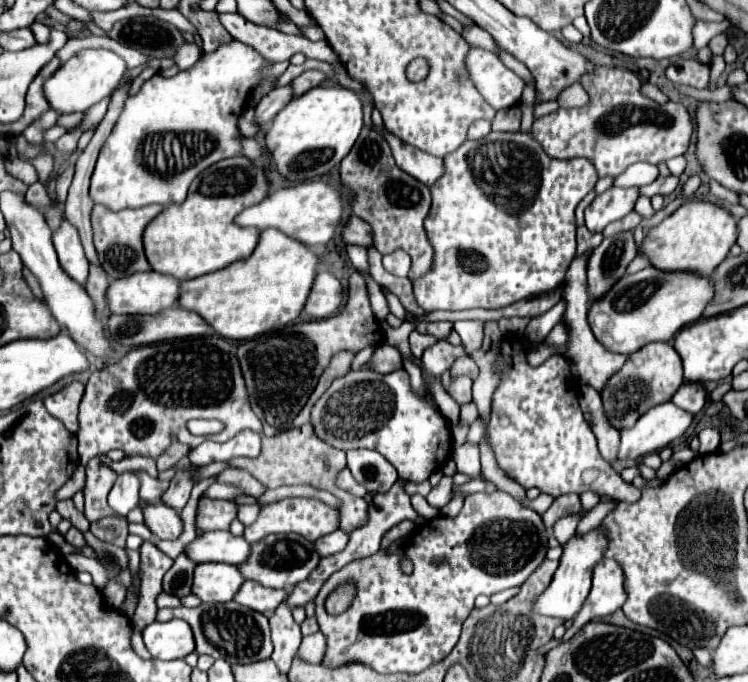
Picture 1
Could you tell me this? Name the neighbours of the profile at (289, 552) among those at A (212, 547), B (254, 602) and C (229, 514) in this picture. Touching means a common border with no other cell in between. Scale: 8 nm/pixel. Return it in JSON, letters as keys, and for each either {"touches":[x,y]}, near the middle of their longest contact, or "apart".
{"A":{"touches":[247,557]},"B":{"touches":[266,586]},"C":"apart"}

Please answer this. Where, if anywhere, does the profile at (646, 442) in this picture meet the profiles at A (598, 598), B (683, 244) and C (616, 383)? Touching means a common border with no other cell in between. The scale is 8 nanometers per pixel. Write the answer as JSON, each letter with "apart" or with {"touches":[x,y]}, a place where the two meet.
{"A":"apart","B":"apart","C":{"touches":[646,412]}}

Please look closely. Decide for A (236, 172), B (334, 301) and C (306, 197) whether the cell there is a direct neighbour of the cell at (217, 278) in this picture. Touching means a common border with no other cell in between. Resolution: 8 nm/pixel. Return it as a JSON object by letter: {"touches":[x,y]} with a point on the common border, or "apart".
{"A":{"touches":[228,264]},"B":{"touches":[309,290]},"C":{"touches":[289,236]}}

